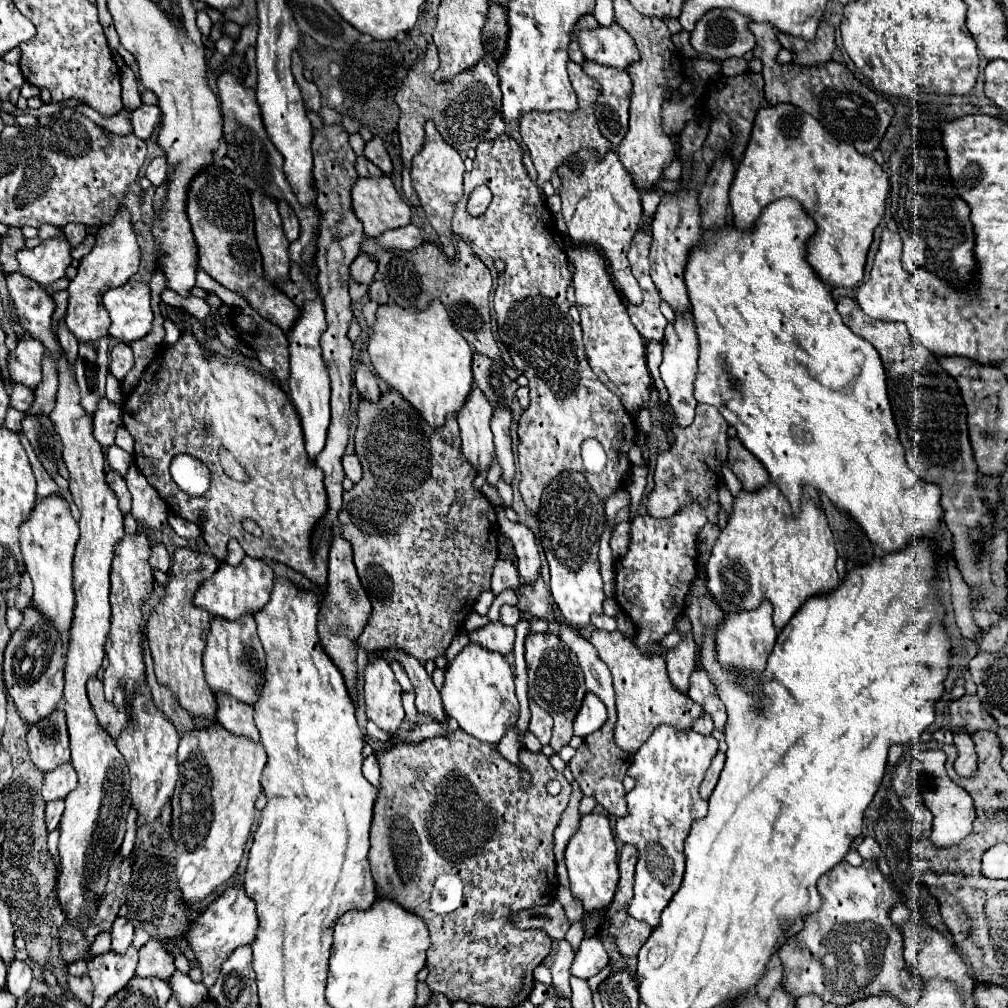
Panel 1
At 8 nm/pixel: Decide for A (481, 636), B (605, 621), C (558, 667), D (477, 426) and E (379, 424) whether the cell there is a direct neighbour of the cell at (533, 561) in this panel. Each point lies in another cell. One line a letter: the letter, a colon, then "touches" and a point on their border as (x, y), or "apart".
A: apart
B: apart
C: apart
D: apart
E: touches (497, 519)

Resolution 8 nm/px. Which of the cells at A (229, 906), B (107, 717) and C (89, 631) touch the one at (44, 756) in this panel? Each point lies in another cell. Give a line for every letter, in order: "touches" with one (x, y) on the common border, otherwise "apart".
A: apart
B: apart
C: touches (68, 735)

